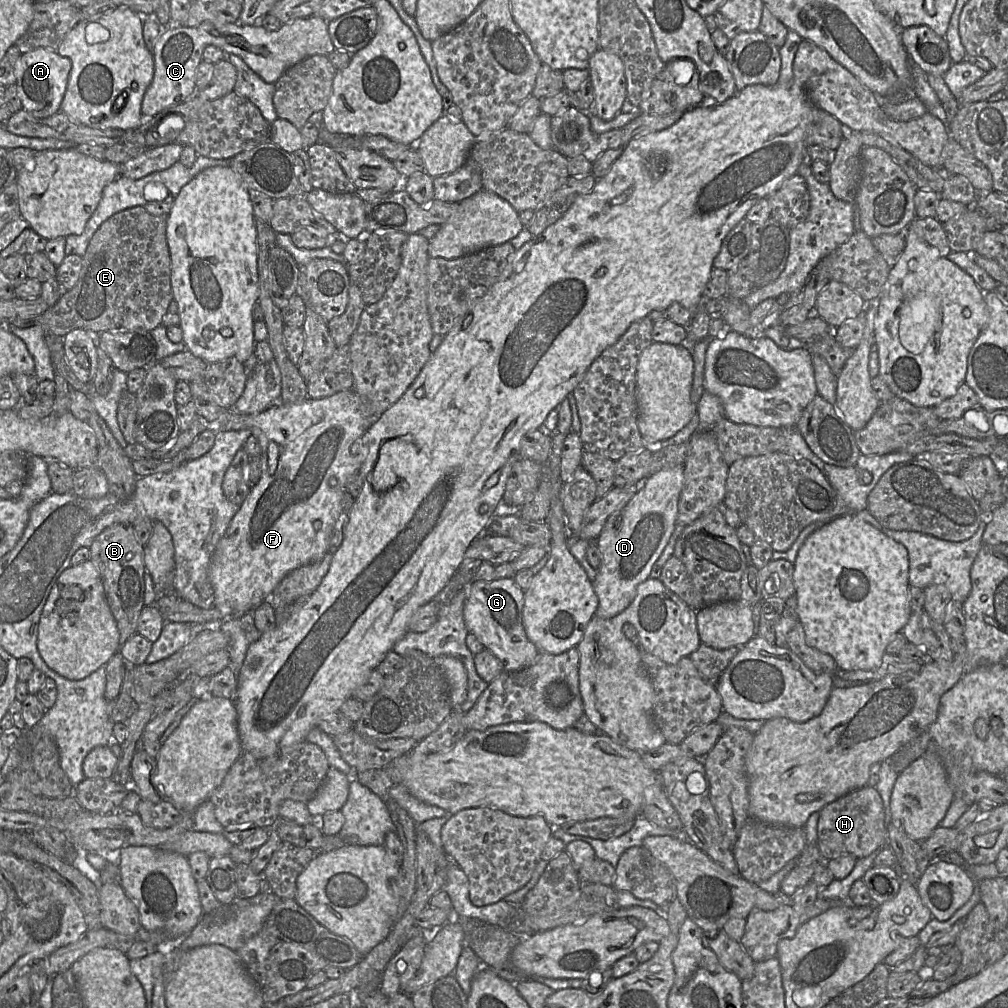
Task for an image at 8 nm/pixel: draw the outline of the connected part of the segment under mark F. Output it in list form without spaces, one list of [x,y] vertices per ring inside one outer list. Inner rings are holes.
[[[353,388],[338,392],[326,398],[308,398],[301,403],[282,404],[271,407],[258,414],[248,415],[239,413],[234,409],[228,409],[225,410],[216,421],[207,424],[208,429],[213,429],[215,431],[249,429],[259,440],[262,450],[262,477],[258,484],[253,487],[245,502],[240,506],[238,513],[234,516],[223,537],[218,542],[208,568],[209,579],[215,595],[214,607],[220,608],[222,612],[230,612],[232,617],[241,617],[248,612],[253,612],[256,607],[268,600],[268,597],[288,573],[299,567],[319,561],[324,554],[329,551],[331,537],[338,521],[341,517],[347,515],[353,507],[354,501],[351,498],[351,484],[354,482],[354,476],[358,474],[360,467],[367,456],[370,441],[367,443],[363,443],[362,441],[360,452],[355,455],[351,453],[351,446],[356,439],[361,439],[363,434],[372,424],[374,424],[373,417],[366,416],[366,404]]]

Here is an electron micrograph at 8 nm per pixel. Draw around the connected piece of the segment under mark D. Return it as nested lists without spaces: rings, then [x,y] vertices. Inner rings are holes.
[[[684,466],[661,470],[647,477],[627,505],[620,512],[613,513],[608,518],[597,538],[597,546],[602,560],[599,568],[596,569],[596,578],[592,582],[599,600],[596,616],[609,619],[621,613],[635,598],[637,586],[649,578],[653,565],[674,532],[678,515],[678,501],[683,484]]]

